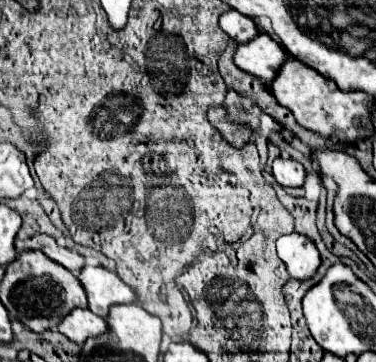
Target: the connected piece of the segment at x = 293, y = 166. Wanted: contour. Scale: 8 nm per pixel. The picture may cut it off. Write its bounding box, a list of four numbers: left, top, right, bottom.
[272,157,306,187]

